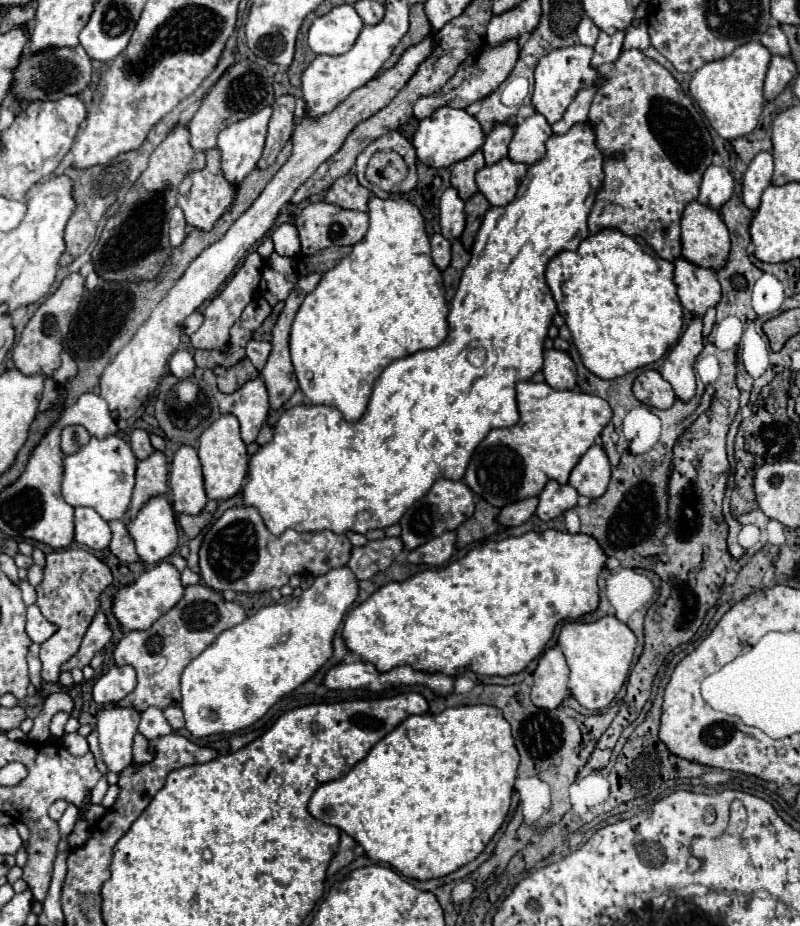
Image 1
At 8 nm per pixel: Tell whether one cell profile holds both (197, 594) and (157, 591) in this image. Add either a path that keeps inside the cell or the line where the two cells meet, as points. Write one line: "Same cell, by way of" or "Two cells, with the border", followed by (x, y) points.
Two cells, with the border (124, 634), (130, 631), (148, 630), (152, 627), (162, 615), (171, 611), (178, 604), (178, 601), (183, 597), (185, 588)

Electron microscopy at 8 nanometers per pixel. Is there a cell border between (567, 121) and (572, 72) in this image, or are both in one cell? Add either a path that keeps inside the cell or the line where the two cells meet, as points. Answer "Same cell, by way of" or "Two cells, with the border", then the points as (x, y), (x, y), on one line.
Two cells, with the border (552, 126), (562, 119), (568, 105), (576, 98), (578, 91), (591, 87), (592, 83), (599, 76)

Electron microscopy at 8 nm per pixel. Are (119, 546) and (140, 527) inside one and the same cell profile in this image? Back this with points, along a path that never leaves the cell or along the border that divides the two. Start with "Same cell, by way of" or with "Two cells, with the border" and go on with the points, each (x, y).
Two cells, with the border (125, 520), (126, 527), (128, 528), (128, 531), (130, 532), (132, 539), (134, 540), (136, 551), (140, 556), (141, 562)

